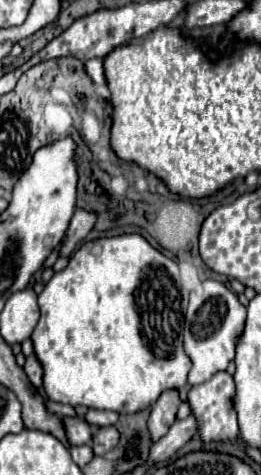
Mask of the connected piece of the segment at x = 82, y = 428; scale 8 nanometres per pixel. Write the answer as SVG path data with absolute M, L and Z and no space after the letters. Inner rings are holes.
M64 417L64 427L66 427L68 441L72 445L86 445L86 443L92 441L92 429L84 419L80 419L80 417Z

